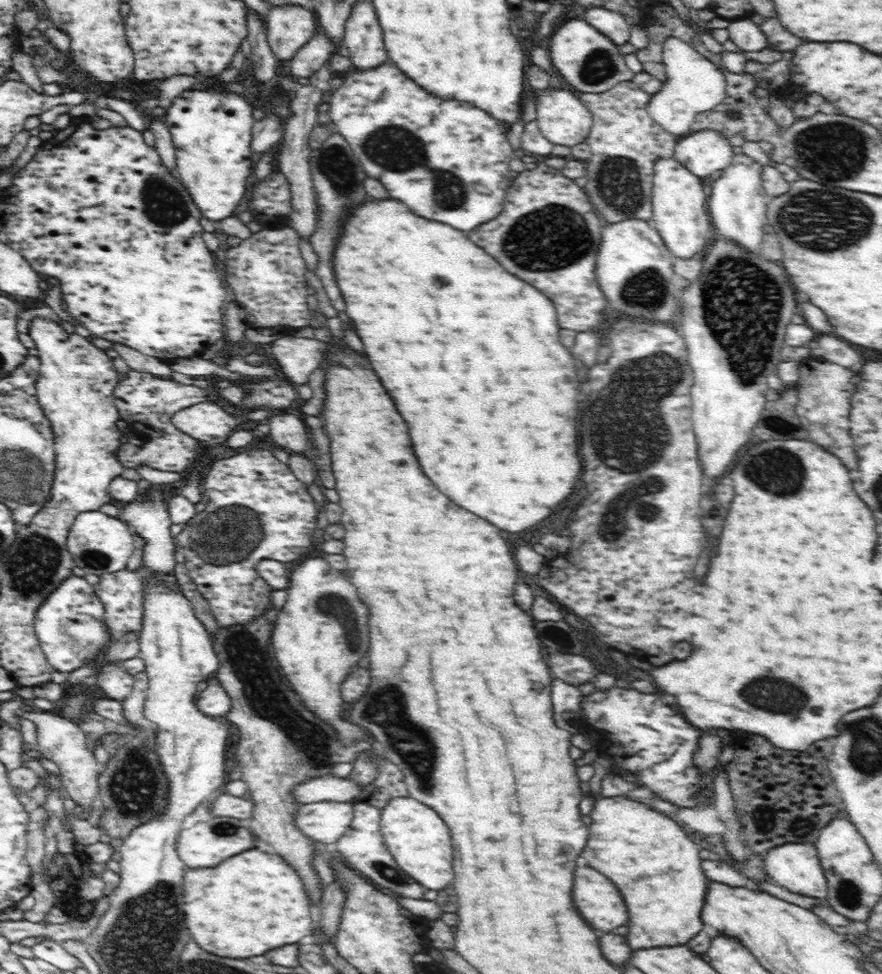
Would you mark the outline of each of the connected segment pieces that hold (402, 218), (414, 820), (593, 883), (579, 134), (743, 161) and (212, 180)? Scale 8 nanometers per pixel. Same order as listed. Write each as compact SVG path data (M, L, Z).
M394 198L368 200L360 204L358 208L351 210L341 228L342 236L338 238L334 250L333 271L336 274L336 284L342 290L346 302L346 314L350 317L350 323L354 324L356 334L364 342L366 356L372 364L368 368L372 368L374 376L380 380L380 384L384 384L398 412L404 416L410 428L414 452L420 460L424 474L430 476L430 480L438 486L438 490L444 492L450 500L454 500L458 506L492 522L500 530L518 534L546 520L556 510L556 506L574 492L574 486L582 472L582 462L578 456L578 430L576 430L578 376L574 370L572 354L560 342L558 336L560 328L558 328L554 304L538 288L512 276L504 266L500 266L494 258L490 258L490 254L474 246L474 242L466 234L442 222L430 222L426 218L418 218L410 214L410 210L406 210L406 206L402 206L402 202Z
M410 796L391 799L381 810L380 833L398 867L420 885L438 891L454 880L448 826L432 808Z
M590 866L576 868L572 896L584 920L596 930L612 932L628 922L626 903L620 889Z
M564 85L558 89L552 89L546 86L545 91L534 96L534 106L537 112L535 121L544 138L548 139L552 144L560 144L560 146L576 146L585 142L590 132L590 126L593 123L591 112L583 105L578 97L578 93L570 87Z
M735 154L730 166L727 166L712 184L712 192L706 200L706 208L711 216L713 228L716 226L726 240L734 240L742 248L756 254L760 250L760 242L764 236L767 206L771 200L771 196L763 190L762 168L764 165L748 155Z
M218 75L213 77L196 76L206 84L208 90L184 91L178 98L167 107L166 115L161 118L149 118L148 129L155 136L155 149L162 159L162 164L173 171L188 193L196 207L202 211L202 216L217 224L223 223L225 219L233 215L238 203L246 194L246 178L253 172L251 136L254 123L254 104L244 98L244 94L224 91L222 81L214 81Z

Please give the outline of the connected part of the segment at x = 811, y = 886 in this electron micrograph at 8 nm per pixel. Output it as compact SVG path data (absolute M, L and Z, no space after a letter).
M786 843L767 850L762 854L762 857L772 882L796 894L826 899L829 890L828 881L824 875L820 859L818 859L815 843Z

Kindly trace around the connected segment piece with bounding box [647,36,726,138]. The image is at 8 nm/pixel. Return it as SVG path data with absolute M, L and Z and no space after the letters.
M668 36L663 42L662 51L667 78L661 84L661 89L650 96L647 111L665 131L680 138L691 132L692 123L700 112L710 111L724 100L725 76L712 61L680 38Z

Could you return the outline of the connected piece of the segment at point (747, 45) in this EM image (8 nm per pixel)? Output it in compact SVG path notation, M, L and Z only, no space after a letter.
M750 17L731 20L727 30L729 39L745 53L760 52L767 47L766 35Z

